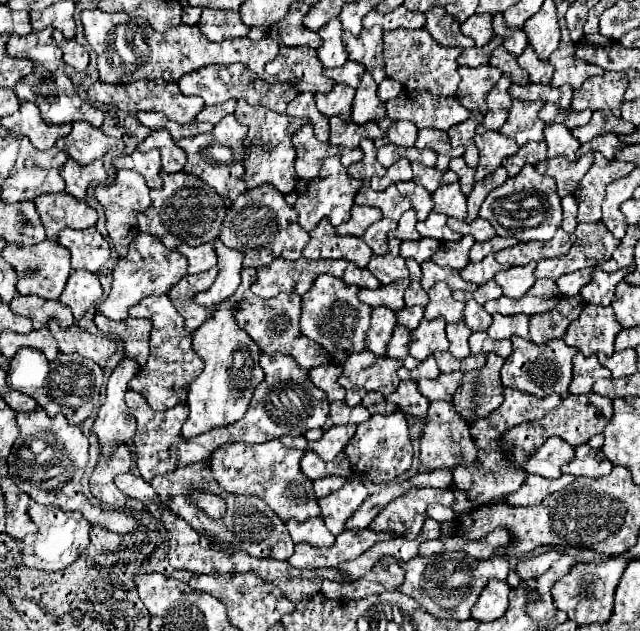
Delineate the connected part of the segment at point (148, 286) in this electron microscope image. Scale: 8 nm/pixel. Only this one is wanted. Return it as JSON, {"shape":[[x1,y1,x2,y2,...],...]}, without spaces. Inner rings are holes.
{"shape":[[138,233,136,239,130,243,128,255,124,259,116,261,116,267,112,271,112,289,104,303,98,305,98,311,108,317,122,321,128,317,128,309,136,303,140,303,148,295,162,295,166,293,178,277,186,275,186,257,178,251,166,249,154,235,150,233]]}

